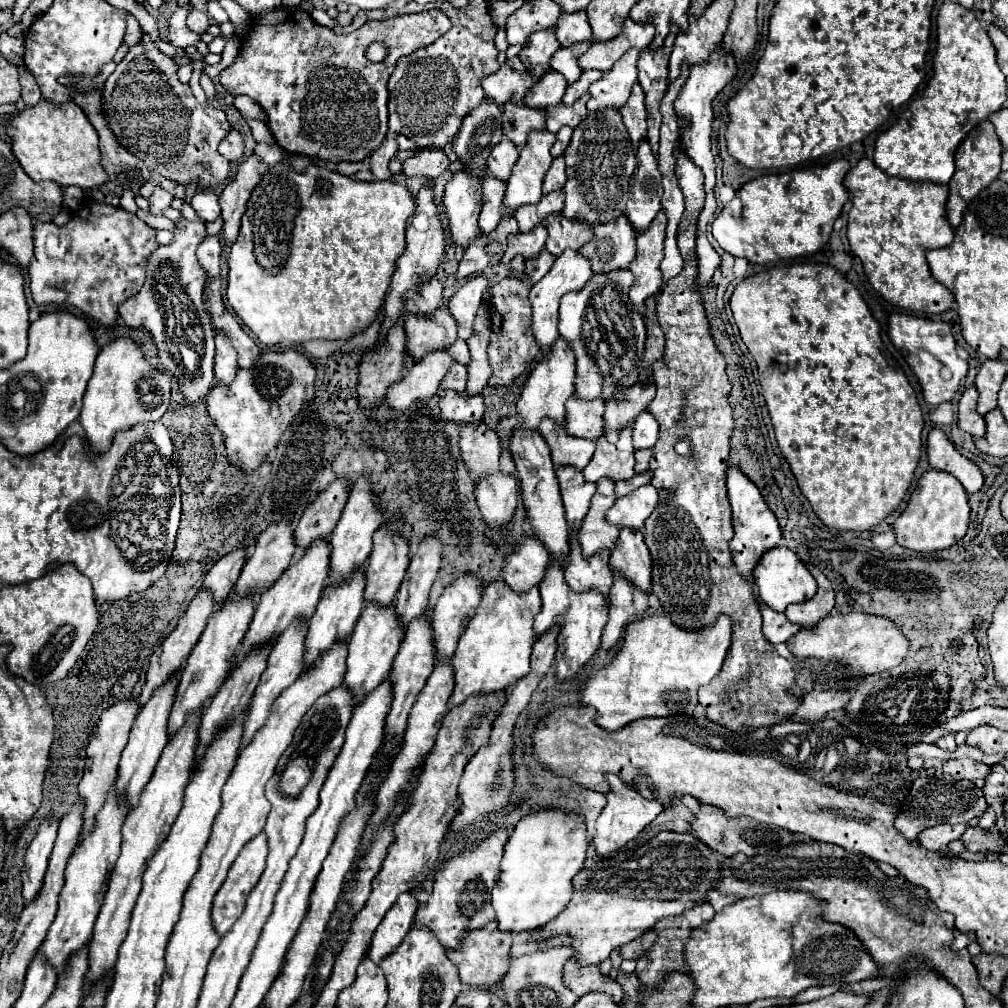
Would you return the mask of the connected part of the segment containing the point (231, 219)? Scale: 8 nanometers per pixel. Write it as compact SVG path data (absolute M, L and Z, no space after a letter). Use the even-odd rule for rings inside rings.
M255 155L247 157L239 169L233 181L223 189L219 195L219 207L223 217L223 239L227 245L235 243L239 237L239 223L243 217L243 211L247 207L247 199L251 197L251 191L259 185L259 179L269 171L269 167L259 161Z

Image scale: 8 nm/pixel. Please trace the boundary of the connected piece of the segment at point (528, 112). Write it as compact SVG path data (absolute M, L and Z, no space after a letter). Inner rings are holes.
M511 105L503 107L503 135L511 139L517 147L527 143L529 131L545 129L545 111L543 109L529 109L525 105Z

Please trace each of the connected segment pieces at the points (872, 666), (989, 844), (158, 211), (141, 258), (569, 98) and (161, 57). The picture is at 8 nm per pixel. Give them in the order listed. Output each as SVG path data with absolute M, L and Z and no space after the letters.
M839 613L839 615L829 615L823 621L819 621L819 625L809 631L809 629L801 629L795 637L791 637L787 641L789 651L799 659L799 663L795 665L797 671L797 687L793 689L795 695L805 695L811 689L811 681L815 681L815 675L811 675L813 671L807 667L805 659L813 657L813 659L821 659L821 661L839 661L847 667L847 673L851 677L859 677L859 675L879 675L883 671L891 671L893 667L897 667L907 651L909 651L909 639L905 639L901 627L885 617L879 615L869 615L869 613Z
M967 827L967 831L961 835L963 845L973 851L987 851L987 853L999 853L1003 849L1003 841L997 841L993 831L981 831L979 827Z
M157 185L155 191L153 191L153 195L149 197L149 213L151 213L151 215L163 215L163 211L171 207L171 201L173 201L171 193L163 191L163 189Z
M84 199L83 202L90 209L89 217L73 217L61 227L55 223L33 223L35 255L29 265L29 287L37 305L63 307L65 303L99 325L113 327L117 323L119 305L143 287L147 259L159 243L155 239L155 229L135 213L93 200Z
M583 71L583 75L581 75L575 83L571 83L571 85L567 87L565 97L563 97L563 105L571 105L571 103L575 103L579 97L583 97L583 95L587 93L589 85L595 83L597 79L601 79L601 75L603 75L601 71Z
M143 31L139 43L129 47L127 55L117 63L117 69L107 77L101 93L101 109L111 131L115 133L119 145L131 151L135 157L143 159L147 169L159 173L165 179L171 179L179 185L195 183L197 189L211 189L221 183L231 181L231 165L225 157L217 153L219 143L231 131L227 115L215 105L199 105L187 83L181 83L177 77L177 63L173 57L161 53L149 33Z

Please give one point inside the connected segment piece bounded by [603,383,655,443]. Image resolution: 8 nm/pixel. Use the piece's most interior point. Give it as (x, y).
(620, 412)

